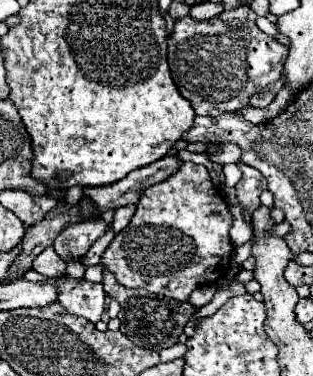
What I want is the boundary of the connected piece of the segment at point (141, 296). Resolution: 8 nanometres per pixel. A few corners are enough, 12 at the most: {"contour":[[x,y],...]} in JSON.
{"contour":[[104,271],[120,303],[120,331],[138,347],[178,343],[196,309],[186,301],[126,289]]}

